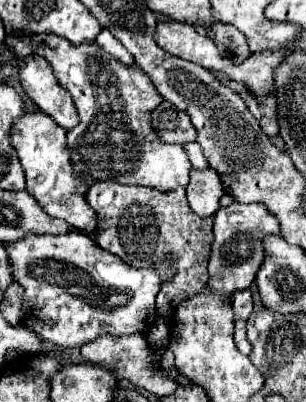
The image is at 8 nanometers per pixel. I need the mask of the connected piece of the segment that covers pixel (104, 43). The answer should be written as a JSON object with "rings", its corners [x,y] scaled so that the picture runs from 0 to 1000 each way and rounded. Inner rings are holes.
{"rings":[[[337,72],[324,87],[317,87],[317,97],[310,97],[350,132],[363,132],[382,152],[395,152],[402,162],[435,162],[435,147],[428,147],[428,132],[422,127],[408,127],[408,117],[363,87],[363,77],[350,77],[350,72]]]}

